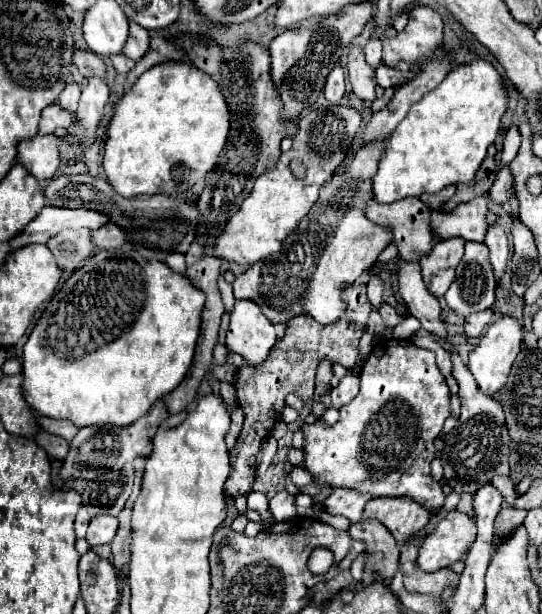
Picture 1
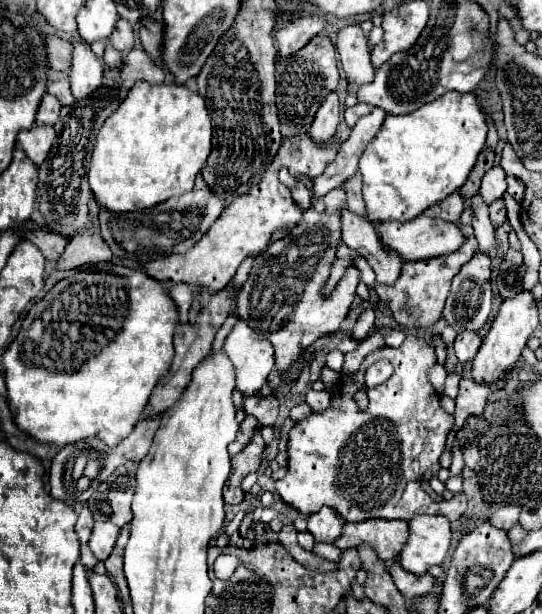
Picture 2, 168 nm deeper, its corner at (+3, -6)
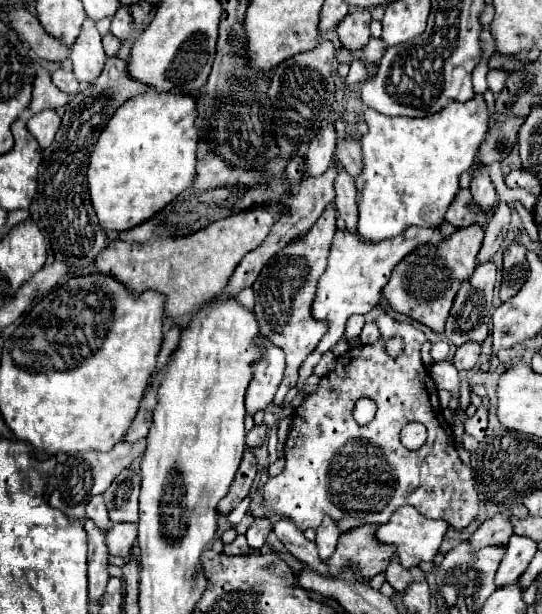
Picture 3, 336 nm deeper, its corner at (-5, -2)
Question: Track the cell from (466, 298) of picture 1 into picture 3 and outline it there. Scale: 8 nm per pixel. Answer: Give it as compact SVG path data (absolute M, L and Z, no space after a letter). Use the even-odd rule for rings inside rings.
M484 262L478 264L474 274L462 282L450 316L446 320L446 336L450 338L452 344L460 346L468 340L476 340L476 342L484 342L486 334L488 334L488 322L490 322L490 312L492 312L492 294L494 294L494 282L496 282L496 266L494 262Z

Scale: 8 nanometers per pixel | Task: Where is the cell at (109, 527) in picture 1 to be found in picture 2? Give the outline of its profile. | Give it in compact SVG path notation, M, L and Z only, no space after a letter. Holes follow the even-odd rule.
M96 522L92 538L88 542L92 554L100 560L106 560L114 548L114 544L116 544L118 534L120 534L120 528L114 526L112 522Z

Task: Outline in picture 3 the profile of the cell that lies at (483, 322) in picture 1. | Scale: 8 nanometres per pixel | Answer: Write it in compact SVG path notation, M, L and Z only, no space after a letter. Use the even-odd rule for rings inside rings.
M464 342L462 346L456 348L456 354L454 354L454 366L458 370L470 370L478 364L480 360L480 352L482 352L482 344L480 342Z

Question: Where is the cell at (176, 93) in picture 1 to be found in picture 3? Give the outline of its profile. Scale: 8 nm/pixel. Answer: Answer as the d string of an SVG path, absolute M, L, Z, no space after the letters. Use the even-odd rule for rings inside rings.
M142 92L124 102L102 130L88 166L90 200L104 230L128 230L170 204L196 180L198 106L190 94Z

